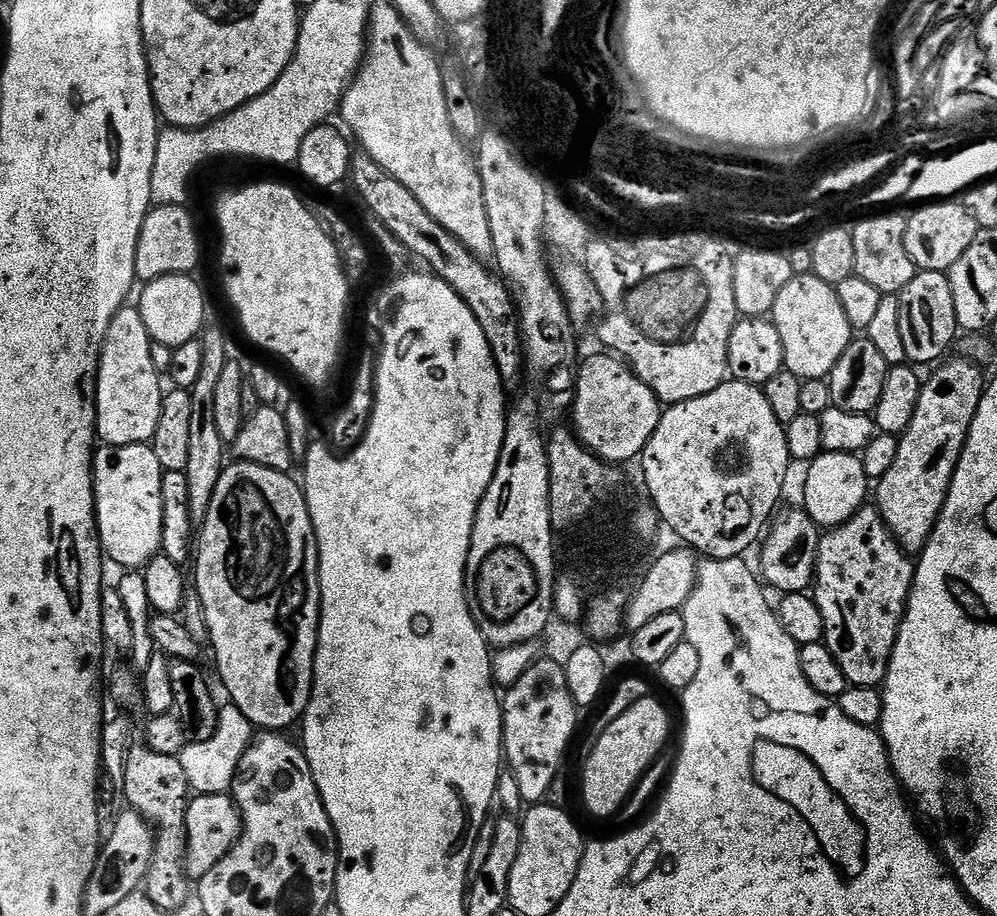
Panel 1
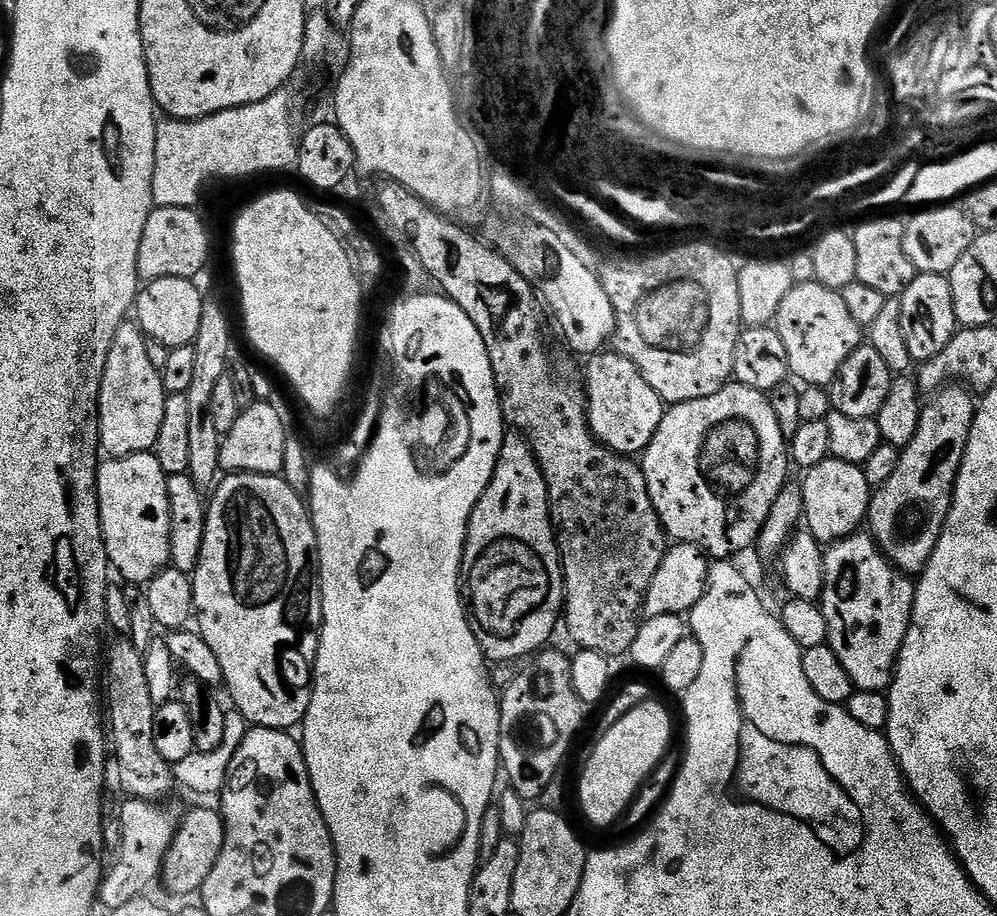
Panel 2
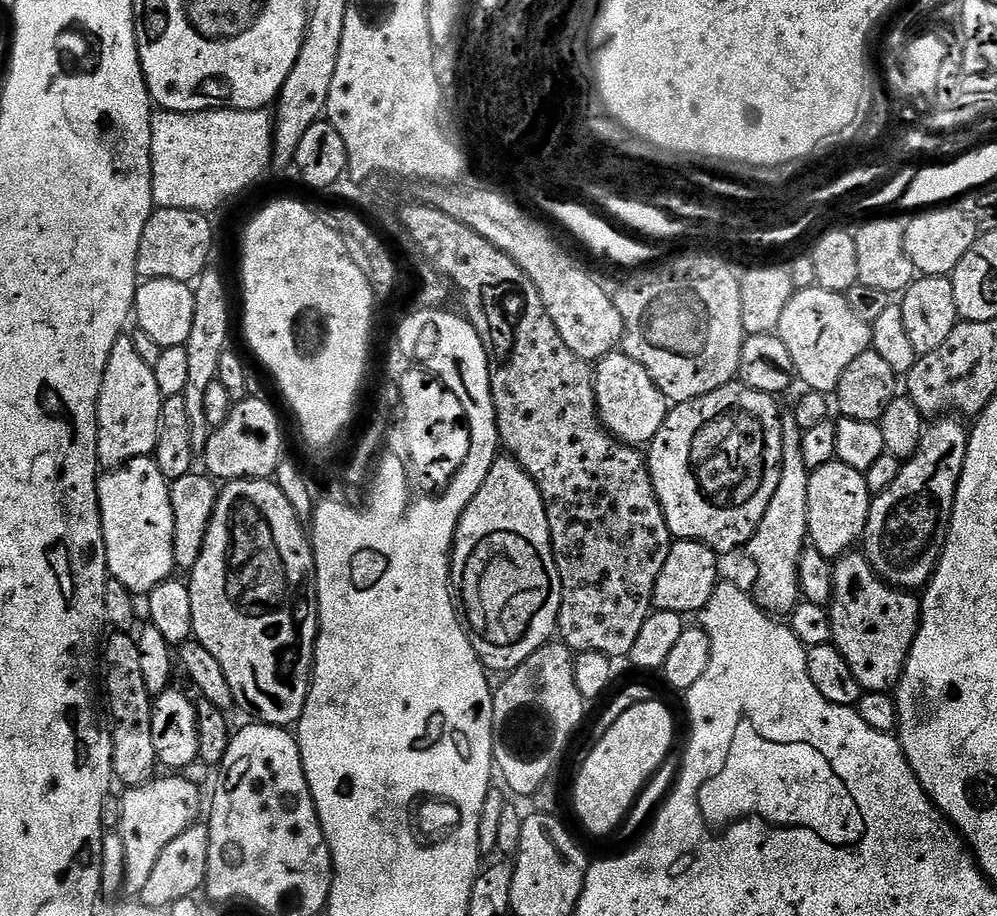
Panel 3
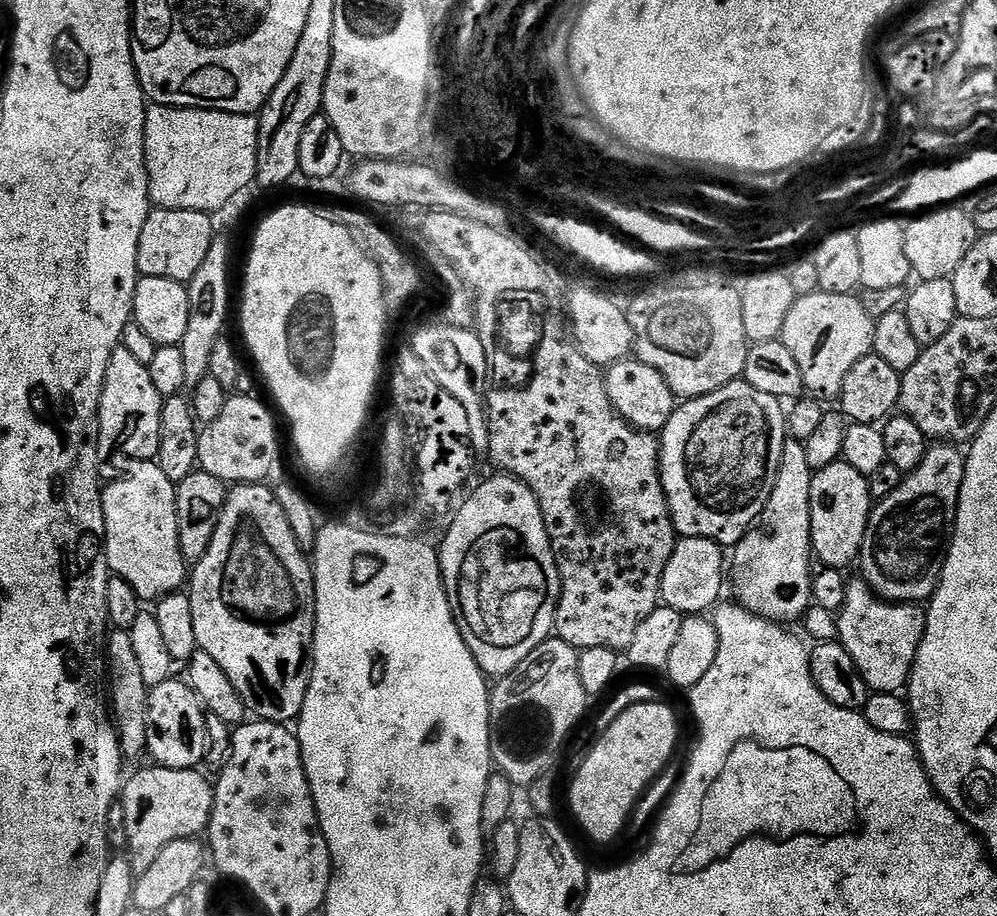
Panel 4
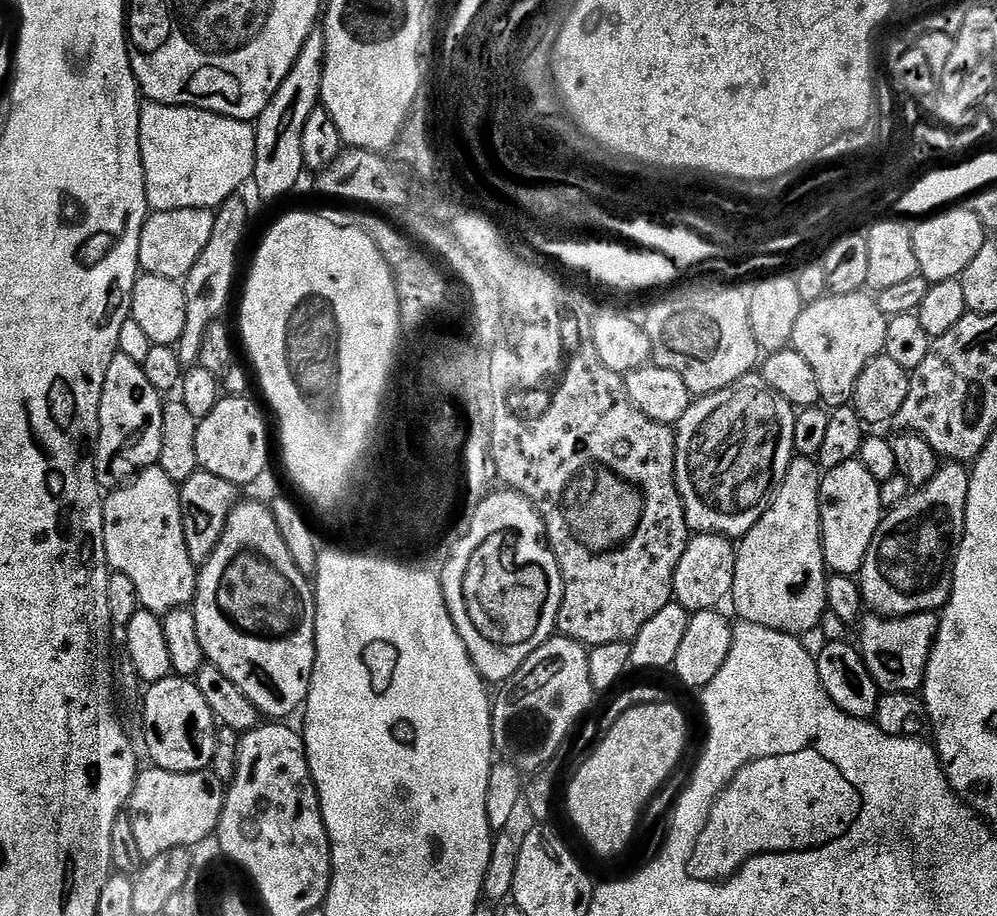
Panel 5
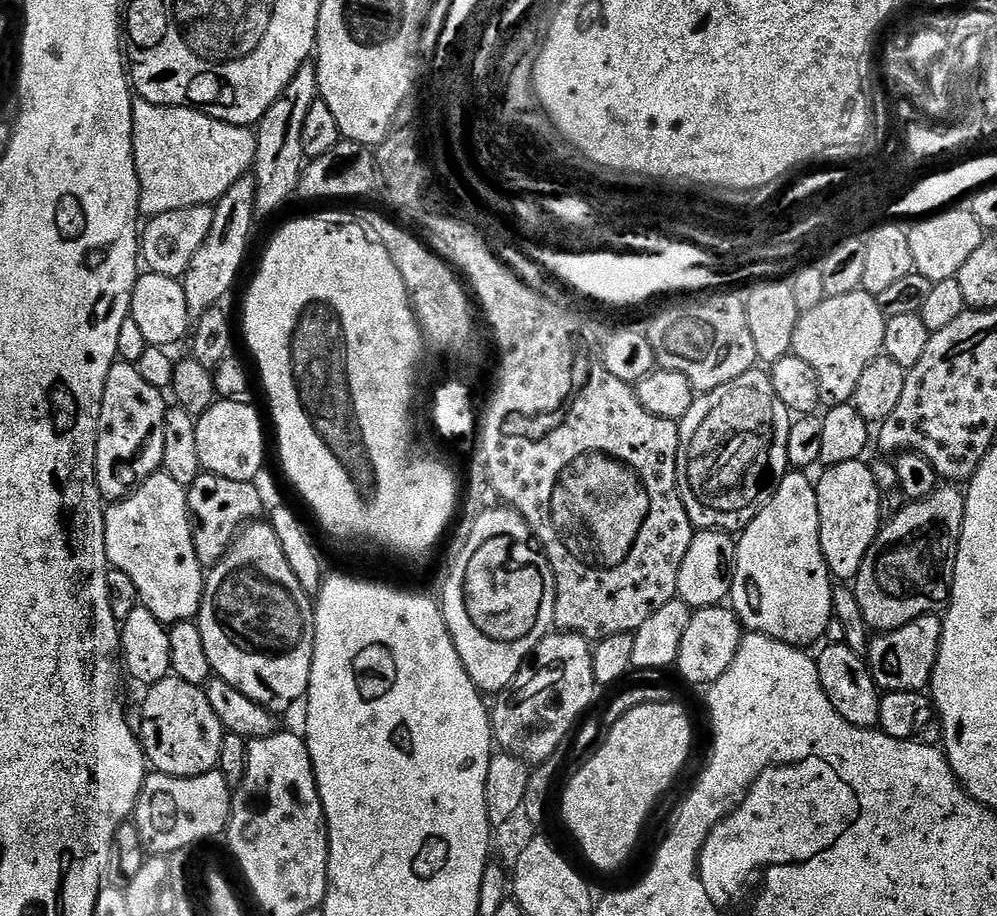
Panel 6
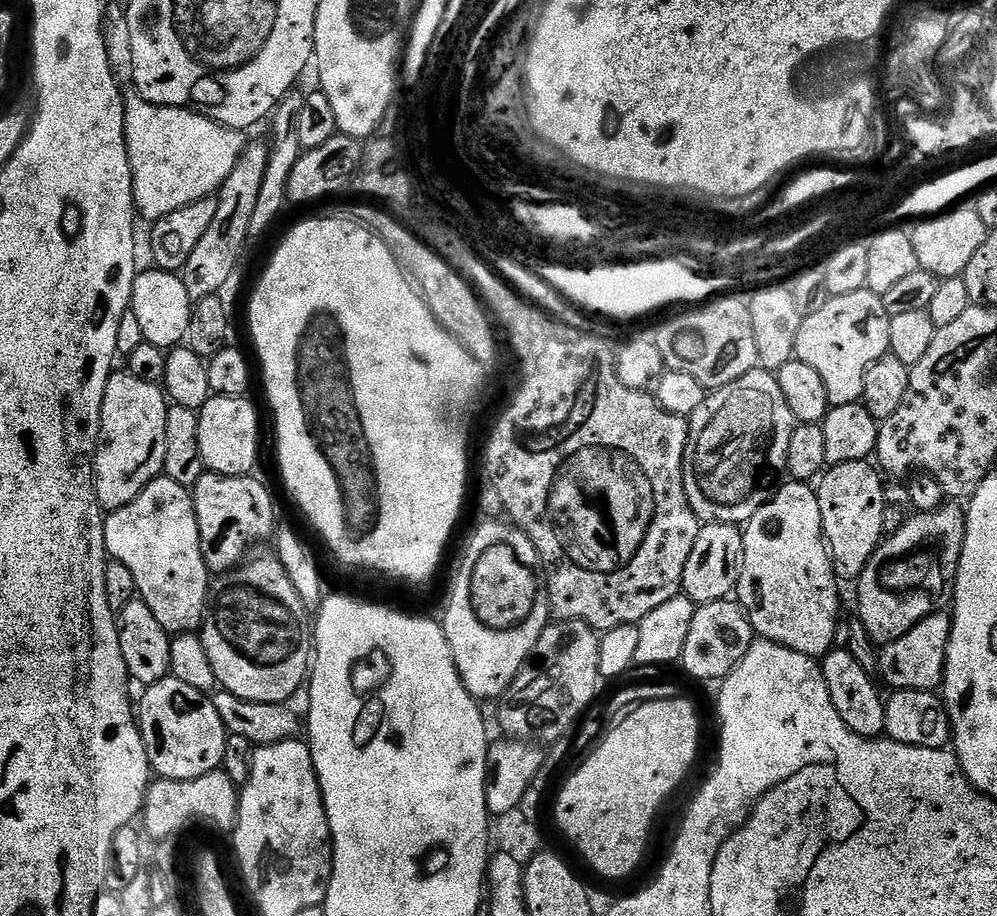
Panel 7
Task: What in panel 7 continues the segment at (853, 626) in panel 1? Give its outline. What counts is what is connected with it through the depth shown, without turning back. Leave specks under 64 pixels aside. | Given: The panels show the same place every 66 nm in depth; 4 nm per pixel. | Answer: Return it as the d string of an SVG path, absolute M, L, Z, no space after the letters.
M936 610L918 626L914 626L902 638L883 645L878 652L878 676L889 684L889 689L913 688L919 692L936 690L944 678L946 650L952 633L952 618L947 611Z

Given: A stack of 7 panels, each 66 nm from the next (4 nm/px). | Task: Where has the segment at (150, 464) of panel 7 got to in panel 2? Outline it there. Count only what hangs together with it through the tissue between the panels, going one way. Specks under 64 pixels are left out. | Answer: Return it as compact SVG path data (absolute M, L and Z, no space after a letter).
M125 322L118 326L110 354L106 358L106 370L100 387L100 448L109 457L129 456L139 452L151 452L158 442L158 430L162 430L162 410L166 410L169 393L164 390L160 370L153 366L146 354L146 337L140 325Z

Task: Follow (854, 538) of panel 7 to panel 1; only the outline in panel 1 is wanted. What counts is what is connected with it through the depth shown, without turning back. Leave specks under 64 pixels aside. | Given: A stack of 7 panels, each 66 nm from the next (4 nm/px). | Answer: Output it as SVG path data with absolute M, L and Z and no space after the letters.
M823 451L807 468L802 508L821 529L836 528L847 522L858 509L865 507L867 500L864 499L870 496L870 481L866 470L862 470L859 455Z

